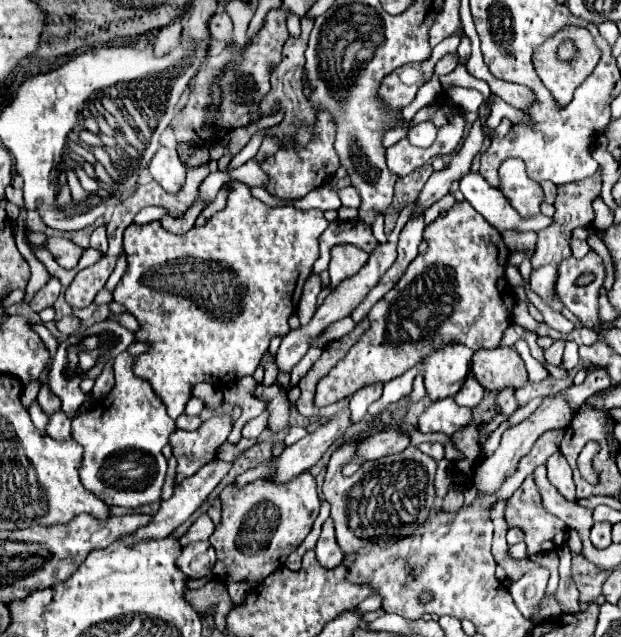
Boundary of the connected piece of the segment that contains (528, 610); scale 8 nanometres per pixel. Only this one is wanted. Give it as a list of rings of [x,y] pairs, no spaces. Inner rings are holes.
[[[534,568],[528,574],[524,574],[512,588],[512,598],[516,608],[532,620],[532,616],[536,614],[536,608],[540,606],[540,600],[546,592],[546,584],[548,584],[548,568]]]

